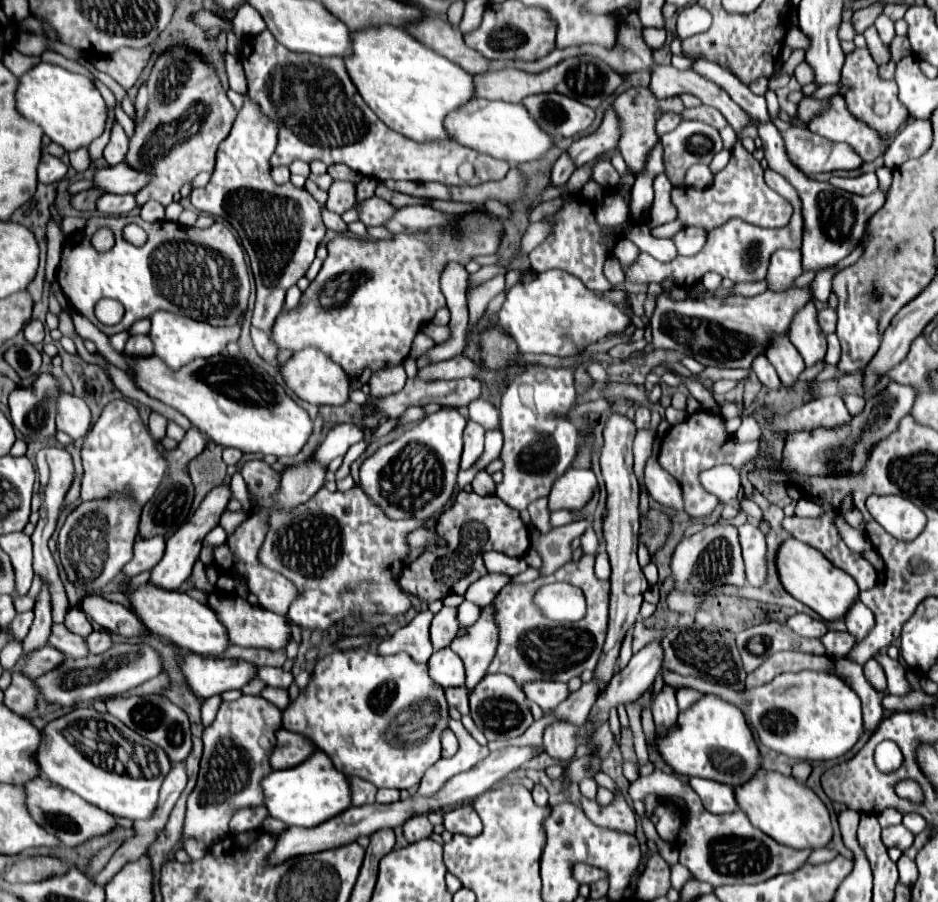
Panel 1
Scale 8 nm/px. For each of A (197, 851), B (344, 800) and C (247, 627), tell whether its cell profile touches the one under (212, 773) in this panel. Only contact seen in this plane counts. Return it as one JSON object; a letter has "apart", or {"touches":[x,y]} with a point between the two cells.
{"A":{"touches":[197,840]},"B":{"touches":[262,787]},"C":"apart"}

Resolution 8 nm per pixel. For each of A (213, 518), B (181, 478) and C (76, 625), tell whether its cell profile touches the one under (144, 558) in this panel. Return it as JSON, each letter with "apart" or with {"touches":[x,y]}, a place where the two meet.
{"A":{"touches":[163,555]},"B":{"touches":[153,536]},"C":"apart"}

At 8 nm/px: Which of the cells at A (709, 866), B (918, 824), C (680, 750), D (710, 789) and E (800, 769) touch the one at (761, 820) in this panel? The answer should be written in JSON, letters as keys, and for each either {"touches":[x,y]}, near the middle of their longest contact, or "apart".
{"A":{"touches":[769,835]},"B":"apart","C":{"touches":[748,779]},"D":{"touches":[735,797]},"E":{"touches":[797,780]}}

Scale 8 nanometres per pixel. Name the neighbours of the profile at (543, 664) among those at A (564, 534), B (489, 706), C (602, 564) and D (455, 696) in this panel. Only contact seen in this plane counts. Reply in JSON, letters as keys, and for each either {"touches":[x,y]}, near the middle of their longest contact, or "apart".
{"A":{"touches":[556,569]},"B":{"touches":[507,675]},"C":{"touches":[594,571]},"D":"apart"}

